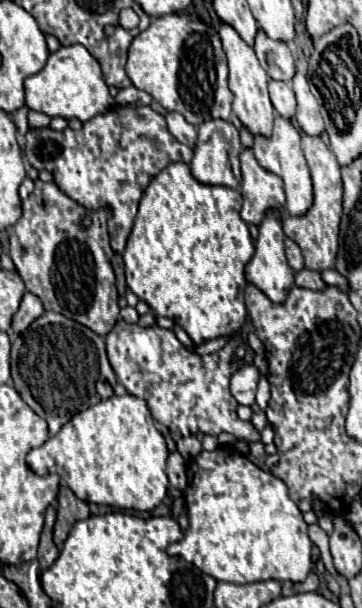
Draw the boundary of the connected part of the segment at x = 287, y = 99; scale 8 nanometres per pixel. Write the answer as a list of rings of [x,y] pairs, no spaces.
[[[270,80],[268,90],[270,90],[270,100],[272,100],[276,112],[282,114],[284,118],[292,118],[294,106],[296,106],[292,86],[288,82],[282,82],[282,80]]]

